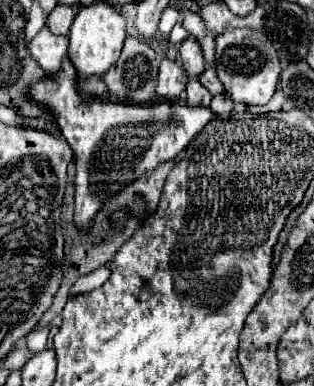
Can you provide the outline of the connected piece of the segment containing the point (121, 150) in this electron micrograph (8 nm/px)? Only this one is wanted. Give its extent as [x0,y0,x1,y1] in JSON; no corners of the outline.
[28,55,214,233]

